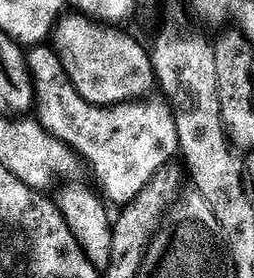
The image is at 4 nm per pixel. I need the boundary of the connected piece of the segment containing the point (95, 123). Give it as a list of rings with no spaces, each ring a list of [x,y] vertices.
[[[50,45],[29,48],[30,76],[34,79],[36,118],[42,127],[60,142],[77,151],[94,167],[111,204],[125,205],[145,190],[149,179],[167,162],[175,158],[175,113],[165,98],[146,99],[143,103],[127,101],[111,107],[98,107],[84,101],[66,77],[58,52]]]

